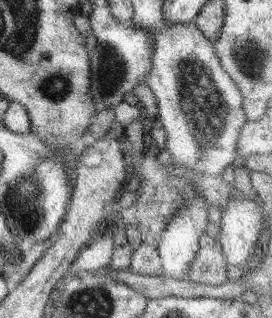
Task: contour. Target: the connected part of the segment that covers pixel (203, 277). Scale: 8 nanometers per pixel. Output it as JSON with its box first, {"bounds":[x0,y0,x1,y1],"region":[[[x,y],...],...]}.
{"bounds":[189,233,227,285],"region":[[[203,233],[199,251],[189,265],[189,279],[205,285],[223,285],[227,281],[227,261],[217,246],[217,240]]]}

